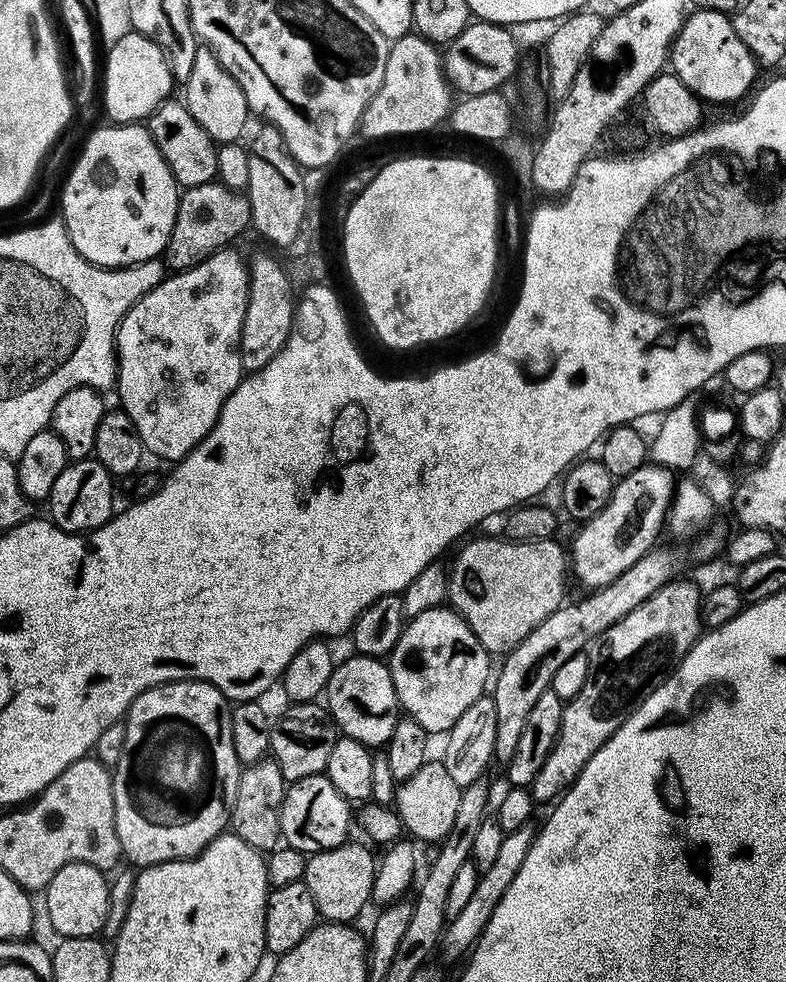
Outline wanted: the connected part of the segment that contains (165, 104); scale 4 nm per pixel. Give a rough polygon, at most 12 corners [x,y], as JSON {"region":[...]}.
{"region":[[183,99],[146,127],[181,189],[217,179],[218,145]]}

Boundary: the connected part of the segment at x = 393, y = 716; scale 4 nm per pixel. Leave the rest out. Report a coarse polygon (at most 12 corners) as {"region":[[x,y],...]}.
{"region":[[383,659],[335,665],[324,704],[341,735],[387,745],[400,717]]}

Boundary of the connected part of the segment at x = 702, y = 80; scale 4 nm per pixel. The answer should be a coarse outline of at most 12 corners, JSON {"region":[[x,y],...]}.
{"region":[[725,13],[685,15],[671,71],[701,101],[753,91],[758,65]]}

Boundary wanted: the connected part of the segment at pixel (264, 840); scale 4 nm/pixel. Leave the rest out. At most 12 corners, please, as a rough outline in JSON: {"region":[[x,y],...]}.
{"region":[[278,762],[241,767],[230,828],[267,854],[281,843]]}

